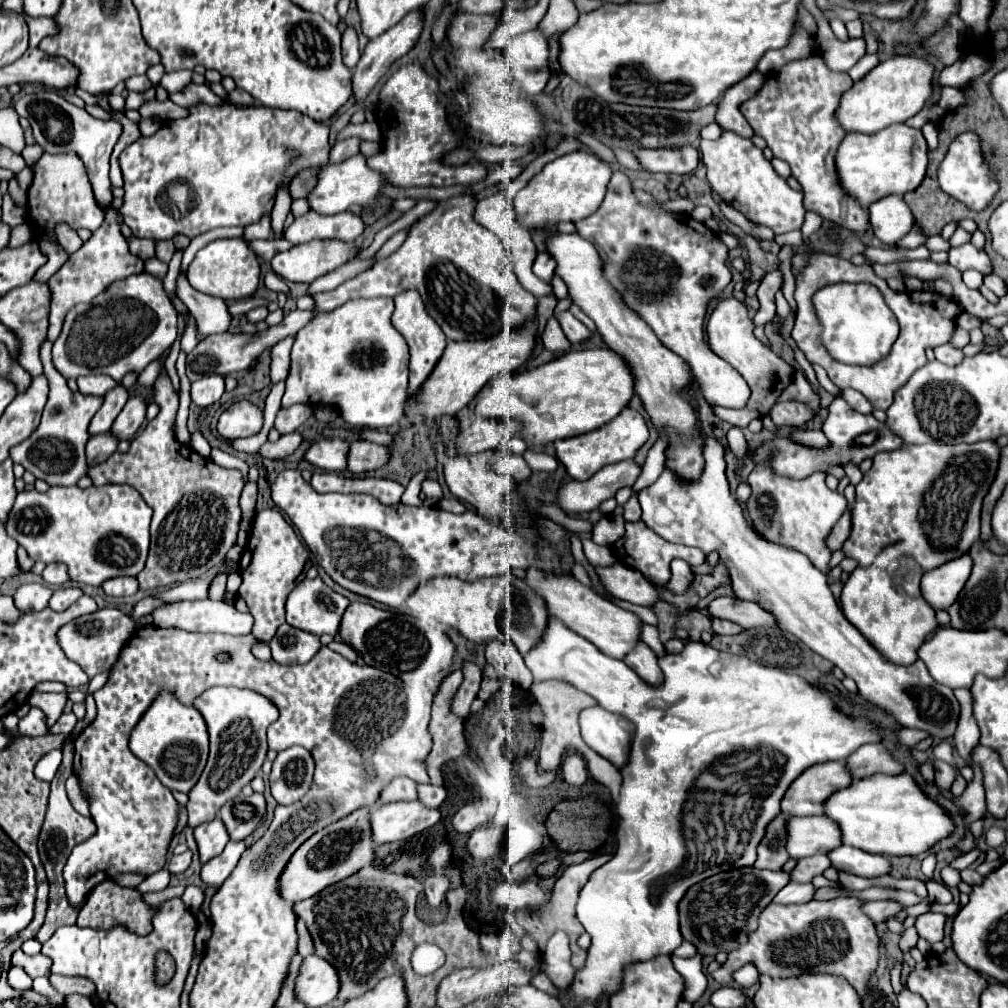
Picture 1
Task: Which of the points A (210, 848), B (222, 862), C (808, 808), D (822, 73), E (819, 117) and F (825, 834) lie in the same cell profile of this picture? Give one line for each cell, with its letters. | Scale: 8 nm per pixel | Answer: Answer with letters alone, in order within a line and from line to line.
A
B
C
D E
F

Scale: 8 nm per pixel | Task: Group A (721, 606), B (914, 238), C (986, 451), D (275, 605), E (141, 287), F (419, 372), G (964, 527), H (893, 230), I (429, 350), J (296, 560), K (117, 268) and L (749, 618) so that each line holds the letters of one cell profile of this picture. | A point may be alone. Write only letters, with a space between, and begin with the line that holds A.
A L
B
C G
D J
E
F I
H
K

